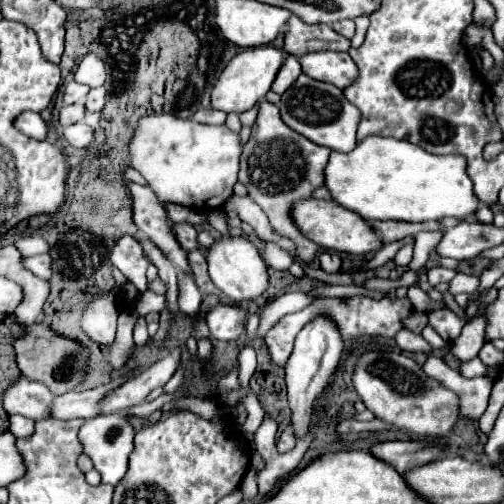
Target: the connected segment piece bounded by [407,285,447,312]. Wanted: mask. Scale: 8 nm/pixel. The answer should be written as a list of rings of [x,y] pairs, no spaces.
[[[410,286],[408,288],[407,297],[412,302],[414,309],[417,311],[433,311],[443,309],[447,305],[443,301],[433,301],[429,295],[424,292],[419,286]]]

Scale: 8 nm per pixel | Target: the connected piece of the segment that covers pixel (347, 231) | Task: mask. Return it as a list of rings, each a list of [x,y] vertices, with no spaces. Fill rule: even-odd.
[[[319,199],[297,201],[297,205],[293,205],[293,219],[295,219],[297,227],[305,233],[305,237],[309,237],[311,241],[315,241],[317,245],[321,245],[323,249],[329,249],[329,251],[365,255],[371,251],[379,251],[383,247],[381,237],[375,233],[373,225],[369,225],[369,221],[365,221],[357,213],[341,207],[335,201],[331,201],[331,203],[319,201]]]

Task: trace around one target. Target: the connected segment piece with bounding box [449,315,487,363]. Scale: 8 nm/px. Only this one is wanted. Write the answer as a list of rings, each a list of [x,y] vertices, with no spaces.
[[[477,315],[473,321],[469,321],[465,327],[463,327],[463,333],[449,345],[449,351],[459,357],[461,363],[465,361],[471,361],[473,357],[477,357],[479,349],[483,347],[485,343],[485,317]]]

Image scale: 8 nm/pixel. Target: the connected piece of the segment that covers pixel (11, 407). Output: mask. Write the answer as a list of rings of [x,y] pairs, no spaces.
[[[19,377],[19,381],[5,391],[3,407],[9,415],[23,415],[33,421],[51,417],[53,395],[41,383],[27,381],[27,377]]]

